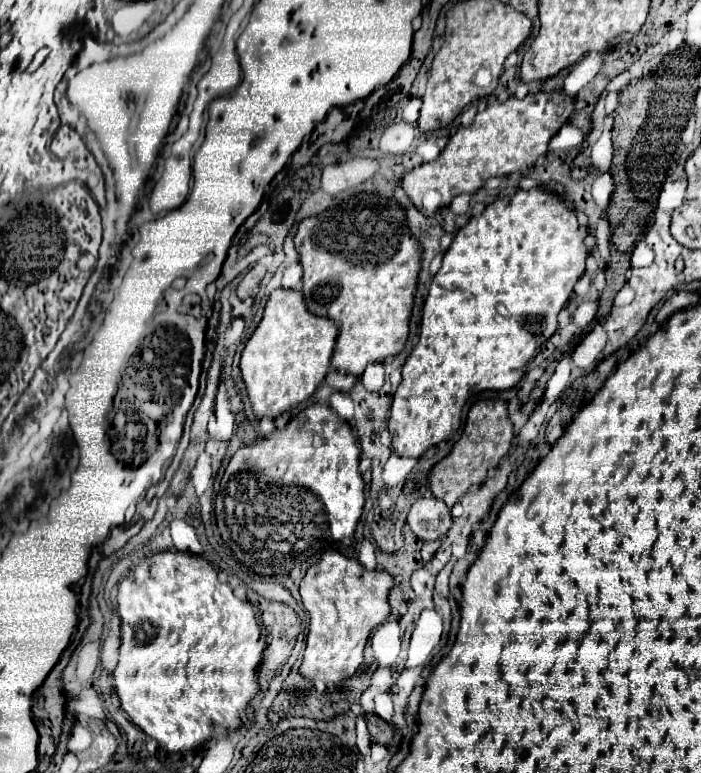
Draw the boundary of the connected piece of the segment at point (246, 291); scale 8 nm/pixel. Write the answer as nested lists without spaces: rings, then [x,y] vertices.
[[[257,264],[255,268],[251,268],[245,276],[243,276],[243,280],[239,282],[239,286],[237,286],[237,296],[243,300],[243,298],[249,298],[251,294],[253,294],[253,290],[259,286],[259,282],[261,282],[261,278],[265,276],[265,272],[267,272],[267,268],[263,266],[263,264]]]

